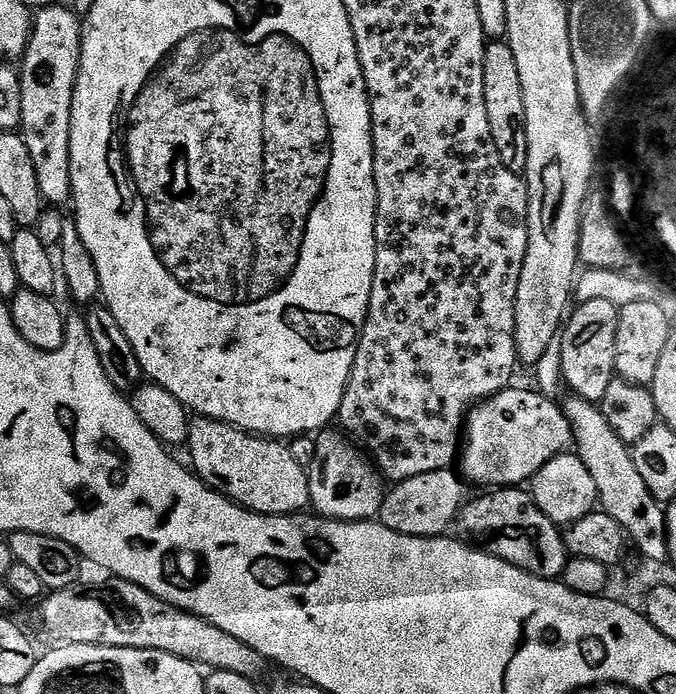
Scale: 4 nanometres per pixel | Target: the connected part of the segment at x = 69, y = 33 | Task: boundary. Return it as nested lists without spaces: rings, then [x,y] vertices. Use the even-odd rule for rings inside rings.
[[[42,8],[33,15],[32,33],[28,36],[28,45],[22,57],[24,65],[18,68],[22,94],[19,131],[26,142],[26,150],[30,150],[30,158],[38,174],[40,199],[52,206],[67,205],[72,199],[70,110],[76,75],[80,69],[82,20],[69,8]]]

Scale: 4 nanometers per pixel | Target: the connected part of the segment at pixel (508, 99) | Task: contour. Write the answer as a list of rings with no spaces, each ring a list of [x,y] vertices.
[[[492,42],[485,47],[482,86],[486,94],[486,114],[490,118],[490,134],[494,138],[494,146],[498,146],[498,154],[502,162],[511,172],[527,173],[528,139],[526,138],[526,102],[522,94],[522,77],[518,74],[518,62],[514,58],[514,50],[506,42]]]

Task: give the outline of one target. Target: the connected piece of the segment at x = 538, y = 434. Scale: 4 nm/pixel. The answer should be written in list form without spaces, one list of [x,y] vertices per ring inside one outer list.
[[[509,386],[489,400],[481,400],[469,412],[462,433],[462,447],[458,452],[458,468],[460,464],[459,471],[465,481],[488,484],[484,486],[520,486],[531,481],[535,472],[542,470],[550,458],[565,455],[573,447],[572,427],[563,407],[555,399],[544,397],[537,390],[516,387]]]

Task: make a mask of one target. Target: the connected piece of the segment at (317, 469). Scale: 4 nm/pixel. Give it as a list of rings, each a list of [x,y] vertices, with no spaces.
[[[321,431],[315,437],[316,453],[306,466],[311,511],[329,520],[354,521],[379,517],[386,488],[377,469],[370,463],[369,457],[343,431],[332,431]]]

